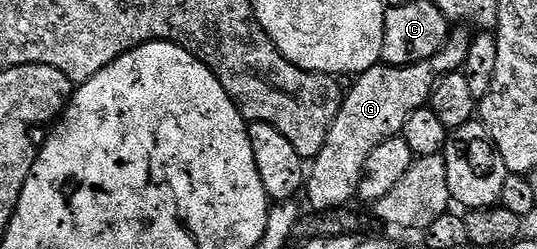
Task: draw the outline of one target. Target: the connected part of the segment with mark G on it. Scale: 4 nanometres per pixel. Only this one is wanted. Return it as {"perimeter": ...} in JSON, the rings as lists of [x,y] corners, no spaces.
{"perimeter":[[[454,27],[445,45],[429,60],[402,68],[379,63],[356,77],[350,83],[353,84],[350,88],[348,85],[339,114],[327,134],[327,142],[307,172],[308,207],[312,211],[344,208],[352,201],[349,199],[357,196],[357,187],[361,184],[361,175],[367,166],[371,150],[375,150],[375,146],[387,138],[402,135],[407,118],[411,118],[415,110],[430,103],[433,88],[440,80],[452,72],[464,69],[472,41],[473,36],[468,27]]]}

